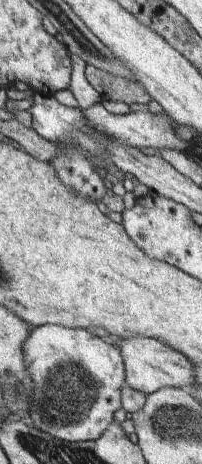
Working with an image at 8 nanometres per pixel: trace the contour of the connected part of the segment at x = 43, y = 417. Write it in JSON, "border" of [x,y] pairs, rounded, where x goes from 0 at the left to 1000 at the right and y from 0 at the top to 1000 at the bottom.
{"border":[[[272,698],[158,705],[119,735],[119,782],[168,832],[153,843],[149,909],[257,944],[317,953],[426,955],[475,948],[569,907],[559,890],[604,877],[604,843],[629,832],[614,756],[550,728],[500,728],[421,707],[327,707]]]}

